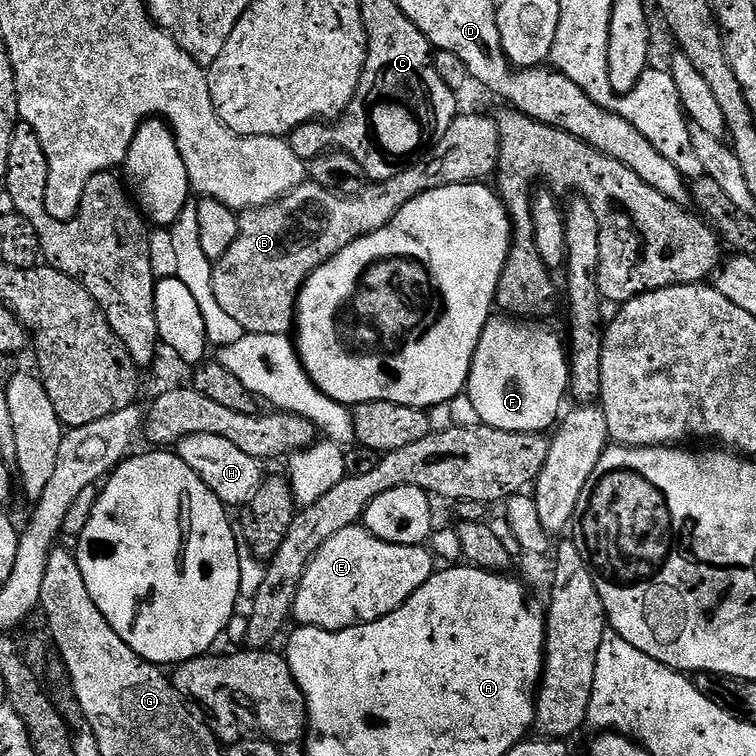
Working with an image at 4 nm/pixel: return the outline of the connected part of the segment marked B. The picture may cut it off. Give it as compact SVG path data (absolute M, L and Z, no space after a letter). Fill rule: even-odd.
M460 114L450 126L450 130L442 134L439 142L429 148L422 159L402 170L402 174L394 174L394 178L369 183L359 196L340 196L318 184L305 182L299 184L293 192L287 192L281 200L239 213L240 232L234 244L212 265L214 298L218 298L218 306L222 306L222 310L226 310L226 314L230 314L230 318L234 318L234 322L238 322L238 326L242 326L245 333L289 335L296 322L296 299L300 297L300 292L312 272L337 256L346 246L350 246L350 242L374 230L382 230L382 226L389 224L394 214L398 214L398 210L406 206L406 202L414 202L414 198L430 190L438 190L442 186L487 181L495 173L499 157L500 131L495 119L491 115Z

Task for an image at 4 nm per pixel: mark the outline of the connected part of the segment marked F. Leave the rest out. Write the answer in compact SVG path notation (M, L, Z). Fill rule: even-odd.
M493 314L486 322L466 385L481 424L498 430L544 434L561 419L560 407L570 392L566 344L540 324L543 323L511 314Z

